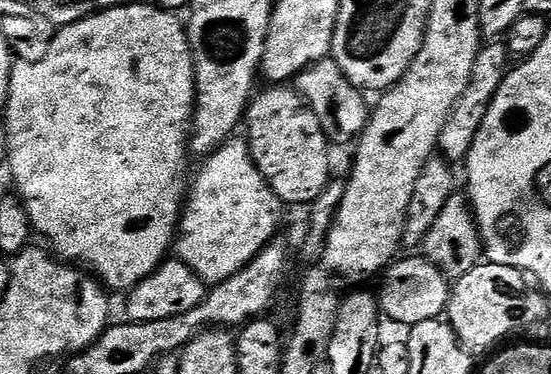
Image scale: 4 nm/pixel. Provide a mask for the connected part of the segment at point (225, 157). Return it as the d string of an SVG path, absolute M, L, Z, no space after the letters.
M246 139L226 140L202 164L199 177L196 180L194 177L189 188L173 252L181 263L192 268L208 285L214 286L233 278L233 274L237 274L260 250L276 239L275 231L279 228L279 219L283 216L285 204L277 198L277 194L269 187L261 170L255 165Z

